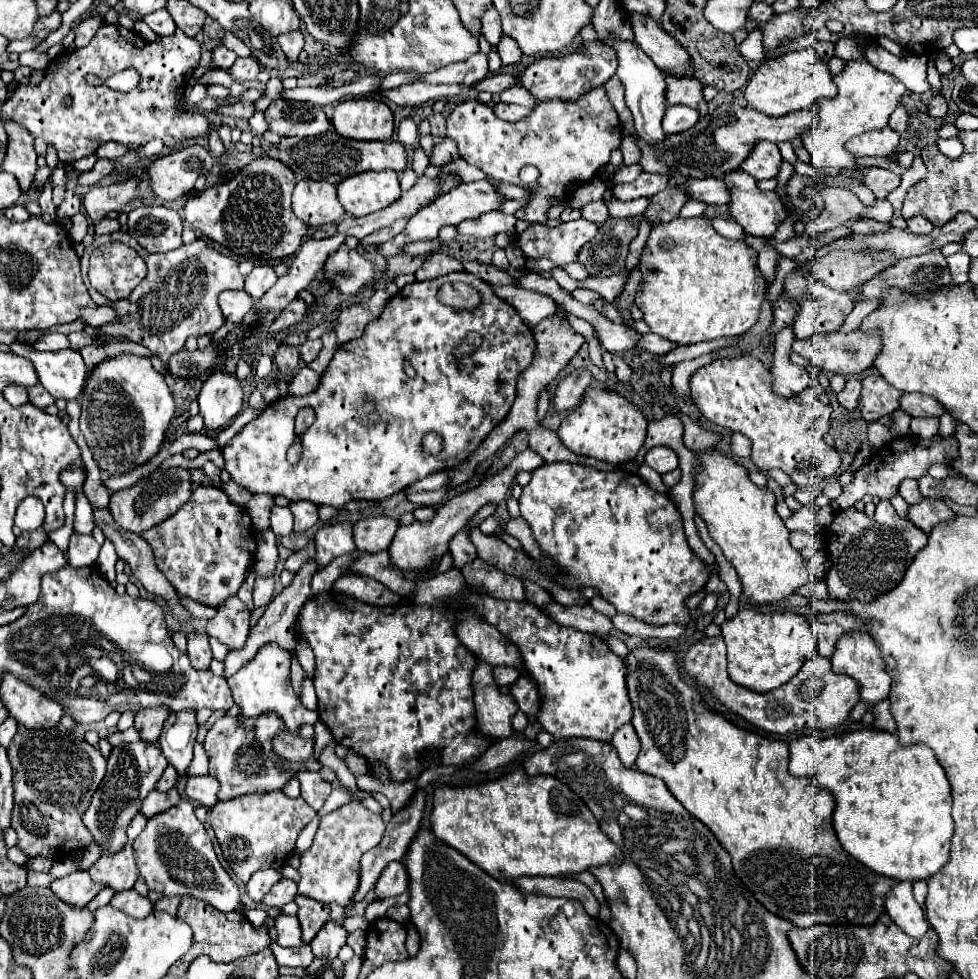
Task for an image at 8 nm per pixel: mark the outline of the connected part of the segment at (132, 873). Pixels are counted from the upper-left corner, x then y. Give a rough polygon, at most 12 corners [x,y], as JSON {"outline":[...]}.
{"outline":[[132,846],[98,858],[88,874],[114,892],[138,878]]}

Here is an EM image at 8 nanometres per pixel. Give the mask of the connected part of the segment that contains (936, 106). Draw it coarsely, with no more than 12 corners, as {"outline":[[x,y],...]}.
{"outline":[[940,94],[928,104],[928,114],[942,120],[948,110]]}

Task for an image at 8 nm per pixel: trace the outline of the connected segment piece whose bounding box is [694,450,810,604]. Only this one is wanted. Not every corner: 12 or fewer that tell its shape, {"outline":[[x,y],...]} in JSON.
{"outline":[[710,450],[694,506],[742,592],[776,602],[810,582],[774,494]]}

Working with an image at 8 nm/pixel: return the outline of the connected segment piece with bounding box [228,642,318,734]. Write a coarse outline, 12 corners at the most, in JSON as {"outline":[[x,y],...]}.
{"outline":[[264,644],[228,678],[246,718],[314,724],[290,682],[290,652]]}

